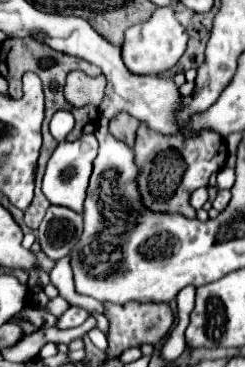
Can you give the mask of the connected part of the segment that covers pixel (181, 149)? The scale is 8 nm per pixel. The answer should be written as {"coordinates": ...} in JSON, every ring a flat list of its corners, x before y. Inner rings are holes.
{"coordinates":[[139,126,135,140,135,162,139,166,139,190,143,200,147,200,147,208,163,210,163,212,179,212,189,218,195,218,195,210,189,204,191,192,185,192,181,186,183,174,199,174,199,186,209,184,209,176,219,172,227,160,227,144,219,134,201,132,201,136,185,140,181,136,161,136,145,126]]}

